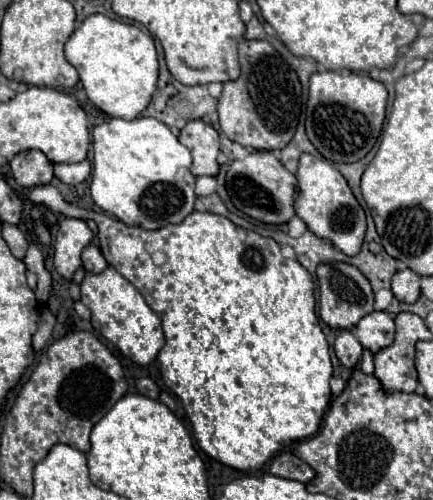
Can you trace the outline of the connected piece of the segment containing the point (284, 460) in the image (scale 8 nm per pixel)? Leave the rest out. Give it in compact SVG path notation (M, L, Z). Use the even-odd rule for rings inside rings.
M281 452L273 458L271 474L281 476L281 478L289 478L289 480L297 480L303 484L307 484L315 476L315 472L303 460L293 456L291 452Z

